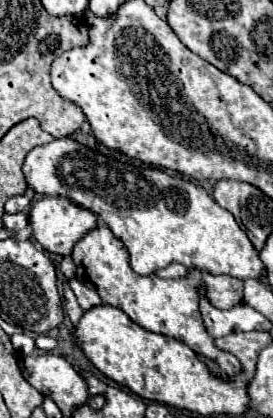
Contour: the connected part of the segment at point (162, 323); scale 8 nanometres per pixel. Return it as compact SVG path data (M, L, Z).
M99 224L97 228L89 230L75 244L71 256L77 264L83 264L85 274L95 284L105 304L121 308L133 322L137 322L145 330L177 338L185 342L189 348L193 348L197 354L215 358L225 374L233 376L235 372L239 372L239 360L229 352L221 352L205 330L203 318L199 312L197 288L205 284L207 298L215 308L233 308L243 302L243 280L233 278L233 276L213 276L209 272L201 272L195 268L191 268L185 278L177 278L177 280L165 280L155 274L139 276L129 266L129 252L127 252L125 242L117 238L105 224Z

